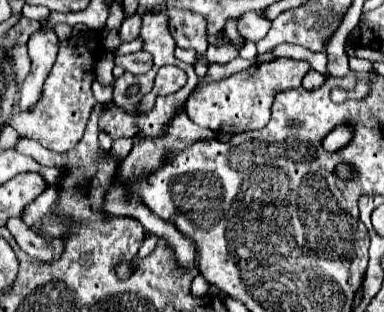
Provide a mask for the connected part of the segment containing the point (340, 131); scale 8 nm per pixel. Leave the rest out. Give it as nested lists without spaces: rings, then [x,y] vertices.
[[[338,126],[328,134],[328,138],[324,138],[324,148],[330,152],[340,150],[340,146],[346,146],[350,138],[352,138],[352,130],[348,130],[348,126]]]

